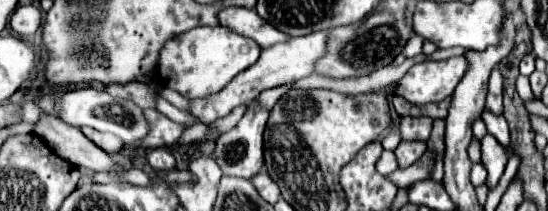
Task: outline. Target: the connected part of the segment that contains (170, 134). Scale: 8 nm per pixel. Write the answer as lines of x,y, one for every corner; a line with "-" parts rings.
154,108
144,110
144,116
150,122
148,134
142,138
142,144
132,144
124,148
160,148
160,146
172,146
180,134
184,132
184,126
172,122

